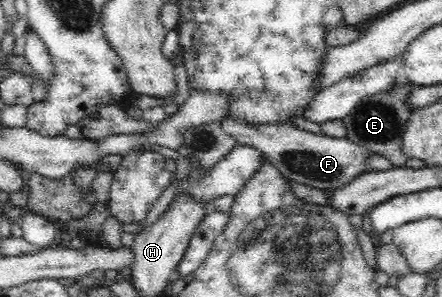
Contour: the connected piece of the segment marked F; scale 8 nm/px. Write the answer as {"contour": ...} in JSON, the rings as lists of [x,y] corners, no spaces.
{"contour":[[[224,117],[220,120],[220,125],[228,135],[238,141],[238,144],[248,145],[265,154],[266,158],[289,181],[320,190],[334,190],[350,184],[354,178],[366,173],[364,163],[367,158],[374,156],[373,152],[350,142],[346,136],[330,138],[330,136],[314,134],[286,123],[266,124],[258,126],[255,130],[249,124]]]}

